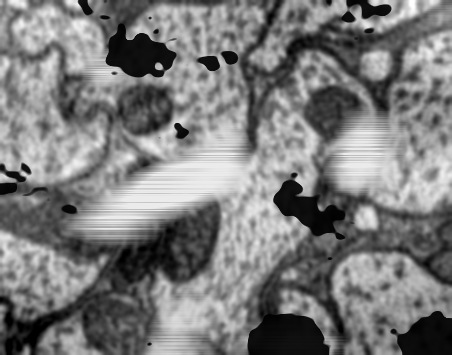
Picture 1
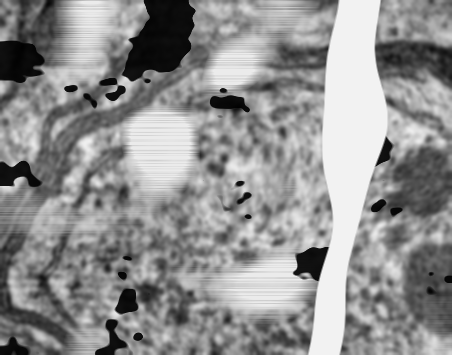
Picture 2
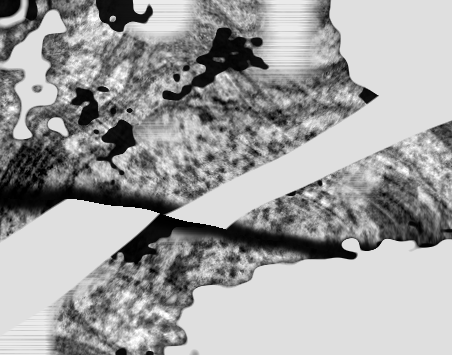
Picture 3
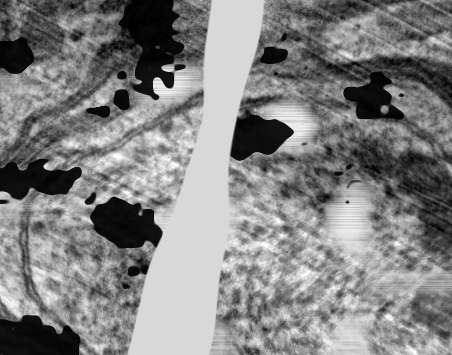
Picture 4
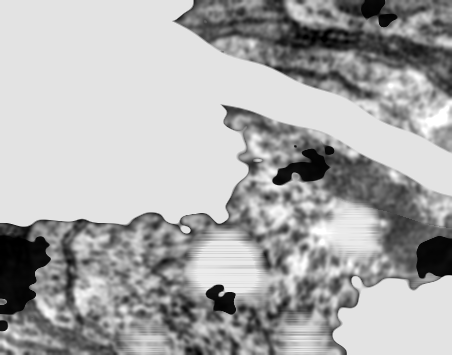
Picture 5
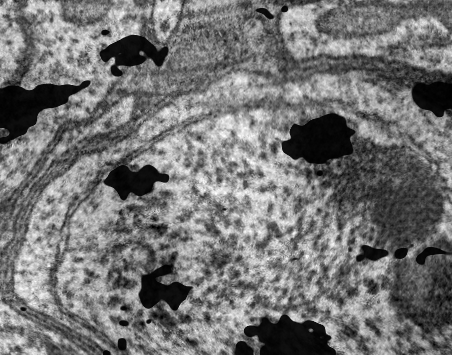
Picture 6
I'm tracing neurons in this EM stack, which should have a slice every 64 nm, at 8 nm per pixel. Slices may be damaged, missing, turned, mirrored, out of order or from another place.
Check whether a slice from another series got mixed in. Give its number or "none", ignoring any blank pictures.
1

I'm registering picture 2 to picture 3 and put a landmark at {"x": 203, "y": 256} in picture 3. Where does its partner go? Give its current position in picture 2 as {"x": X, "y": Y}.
{"x": 172, "y": 280}

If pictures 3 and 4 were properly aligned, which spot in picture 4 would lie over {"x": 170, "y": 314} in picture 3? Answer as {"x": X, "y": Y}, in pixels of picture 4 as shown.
{"x": 126, "y": 327}

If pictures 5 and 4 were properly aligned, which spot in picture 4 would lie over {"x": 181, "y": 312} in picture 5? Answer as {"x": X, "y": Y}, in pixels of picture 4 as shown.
{"x": 133, "y": 300}

